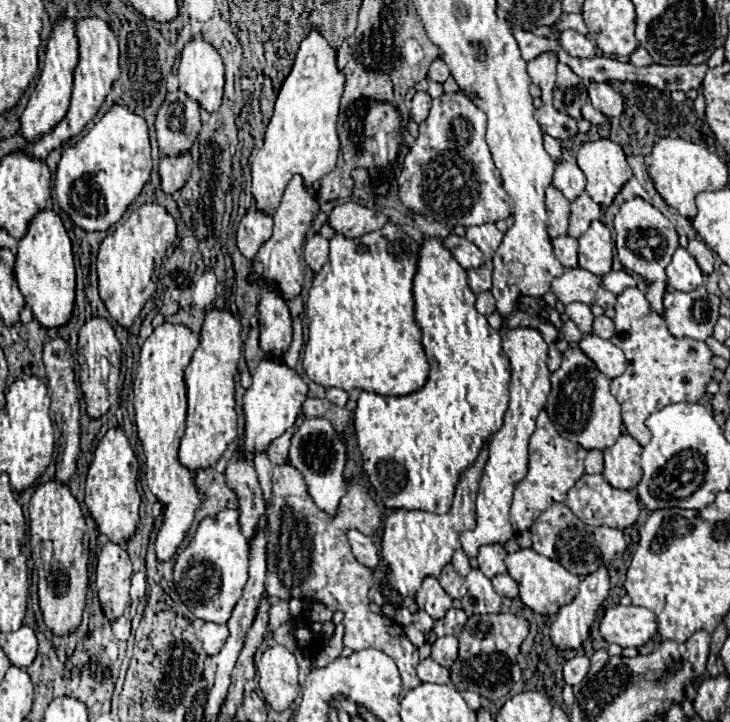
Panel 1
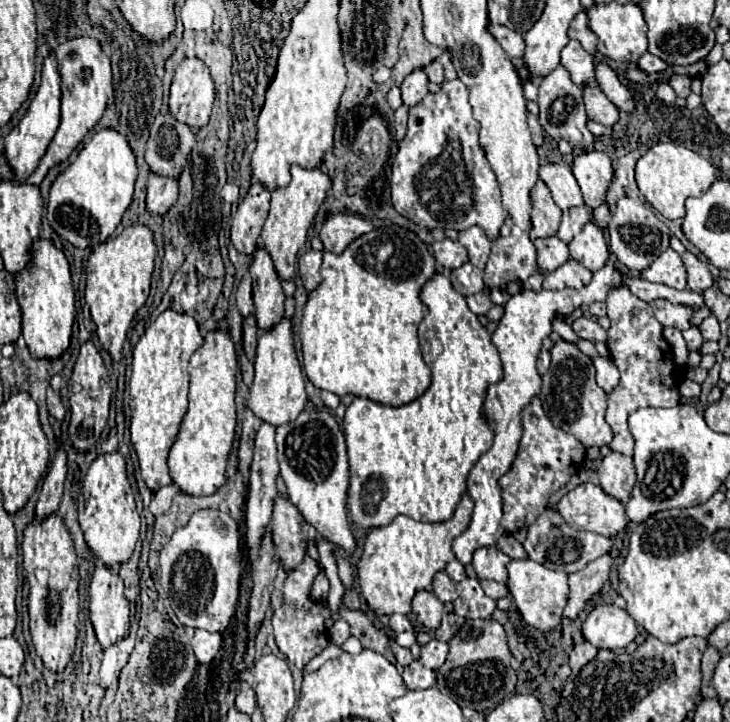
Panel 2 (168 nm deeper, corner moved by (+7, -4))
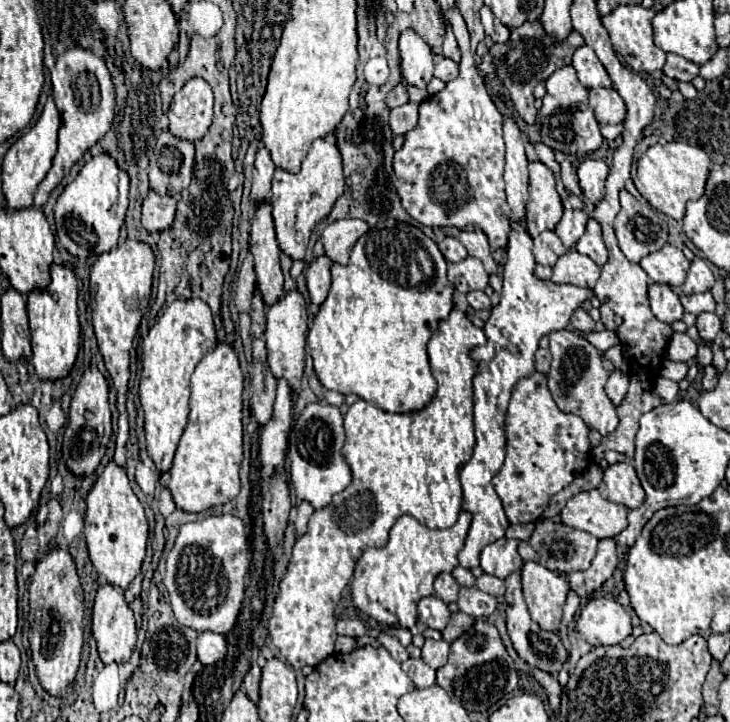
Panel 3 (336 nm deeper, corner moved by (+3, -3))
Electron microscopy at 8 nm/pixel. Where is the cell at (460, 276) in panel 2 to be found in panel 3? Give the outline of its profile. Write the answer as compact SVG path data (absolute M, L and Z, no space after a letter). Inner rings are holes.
M465 258L457 264L449 264L447 278L455 286L455 290L463 294L471 290L485 290L489 284L489 274L481 266L481 262L477 262L477 258Z

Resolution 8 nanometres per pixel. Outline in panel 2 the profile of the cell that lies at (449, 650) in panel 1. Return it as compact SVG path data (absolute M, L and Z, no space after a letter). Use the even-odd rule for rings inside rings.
M431 639L425 647L421 647L421 663L433 671L437 671L445 659L447 659L447 653L449 653L449 645L443 643L443 641L437 641L437 639Z

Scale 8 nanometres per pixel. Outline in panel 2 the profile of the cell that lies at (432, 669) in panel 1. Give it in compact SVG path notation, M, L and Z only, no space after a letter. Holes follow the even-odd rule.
M413 661L403 669L403 681L407 689L429 689L435 685L435 673L423 667L419 661Z

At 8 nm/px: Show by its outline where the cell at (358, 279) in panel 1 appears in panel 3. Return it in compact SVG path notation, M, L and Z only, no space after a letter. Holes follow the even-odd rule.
M387 222L387 224L381 224L379 228L371 228L369 232L365 232L357 244L353 246L351 250L351 260L347 266L341 266L341 264L333 264L331 266L331 276L333 276L333 284L331 284L331 290L329 290L329 296L327 300L321 304L317 316L313 318L313 326L307 334L307 346L311 348L311 358L313 358L313 366L315 366L315 374L319 378L319 382L327 388L327 390L335 390L335 392L341 392L341 394L357 394L359 398L379 406L381 410L385 412L413 412L413 410L421 410L425 408L435 390L437 390L437 382L431 374L431 368L427 364L427 340L431 336L431 332L437 328L437 322L441 318L447 318L449 310L453 308L453 286L449 284L447 280L447 262L443 258L443 254L439 252L437 244L427 238L419 228L411 226L411 224L403 224L403 222Z

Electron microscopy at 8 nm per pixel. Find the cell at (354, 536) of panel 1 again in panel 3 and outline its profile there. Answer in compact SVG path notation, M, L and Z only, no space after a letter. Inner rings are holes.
M309 404L297 416L289 434L289 462L291 482L295 488L297 502L309 502L313 508L327 508L335 494L343 492L351 484L351 468L343 458L345 430L343 416L337 406L331 404Z

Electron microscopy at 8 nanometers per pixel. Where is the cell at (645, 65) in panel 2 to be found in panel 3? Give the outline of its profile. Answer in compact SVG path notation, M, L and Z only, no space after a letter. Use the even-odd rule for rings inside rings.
M667 54L663 74L669 78L675 78L679 82L691 82L699 74L699 66L695 66L693 62L689 62L677 54Z

